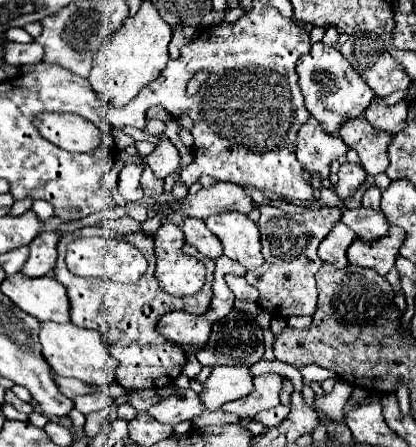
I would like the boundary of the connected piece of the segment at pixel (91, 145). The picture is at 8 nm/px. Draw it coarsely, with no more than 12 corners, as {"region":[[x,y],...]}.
{"region":[[43,113],[35,127],[67,151],[93,151],[93,123],[71,113]]}

